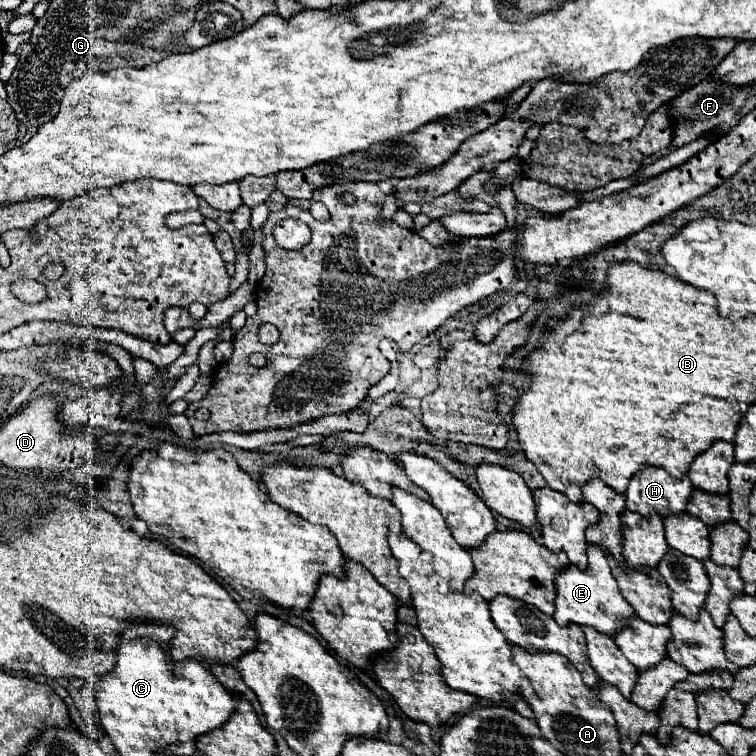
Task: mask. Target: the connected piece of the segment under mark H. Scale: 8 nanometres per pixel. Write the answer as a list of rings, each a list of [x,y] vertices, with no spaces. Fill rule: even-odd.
[[[644,465],[626,489],[626,507],[642,515],[682,513],[690,497],[692,483],[686,475],[672,477],[664,467]]]

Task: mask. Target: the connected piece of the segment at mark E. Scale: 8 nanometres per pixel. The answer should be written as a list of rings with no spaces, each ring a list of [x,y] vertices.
[[[588,545],[586,555],[588,555],[588,567],[584,571],[580,571],[574,565],[568,565],[562,571],[558,571],[554,581],[556,583],[554,619],[558,625],[568,623],[590,625],[596,627],[600,633],[610,635],[614,633],[614,629],[618,629],[618,625],[622,625],[622,621],[626,621],[626,613],[634,613],[634,609],[630,609],[626,599],[620,595],[616,579],[602,549],[598,549],[598,545]]]

